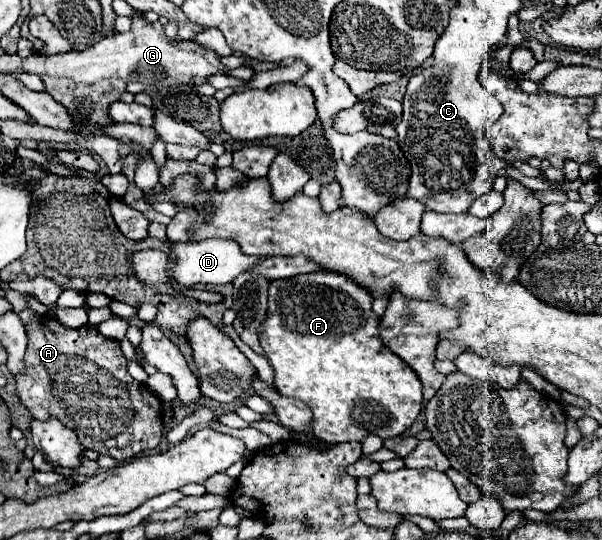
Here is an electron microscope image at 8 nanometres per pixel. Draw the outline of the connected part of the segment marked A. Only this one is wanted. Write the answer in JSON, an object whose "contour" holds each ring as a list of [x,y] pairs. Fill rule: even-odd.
{"contour":[[[38,316],[26,324],[26,332],[26,372],[16,378],[16,394],[36,420],[58,418],[66,428],[76,432],[80,444],[86,450],[96,450],[98,454],[112,456],[118,462],[126,462],[140,452],[148,452],[160,446],[164,428],[160,410],[162,400],[128,374],[120,342],[104,338],[96,328],[66,328],[54,316]]]}

